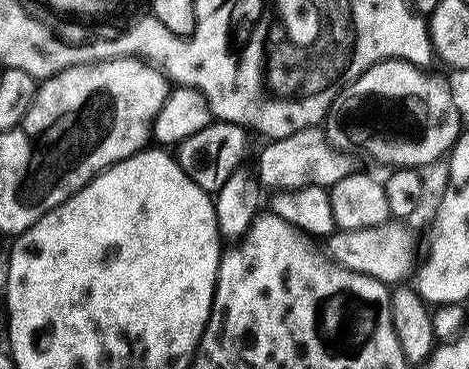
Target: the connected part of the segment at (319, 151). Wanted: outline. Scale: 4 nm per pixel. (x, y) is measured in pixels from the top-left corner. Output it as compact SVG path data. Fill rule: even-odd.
M318 126L307 127L289 137L270 140L266 145L268 147L259 155L257 170L258 182L264 188L294 189L298 186L330 185L341 181L352 170L350 157L342 155L342 150L333 147Z

